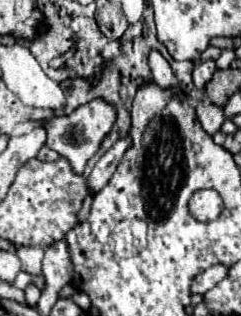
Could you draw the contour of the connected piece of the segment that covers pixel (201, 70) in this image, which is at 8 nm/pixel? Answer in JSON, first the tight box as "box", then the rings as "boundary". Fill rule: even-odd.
{"box":[193,60,217,88],"boundary":[[[213,60],[195,62],[195,70],[193,70],[193,82],[195,82],[195,86],[197,88],[203,88],[211,80],[211,76],[213,76],[215,70],[217,68],[215,68],[215,62]]]}

